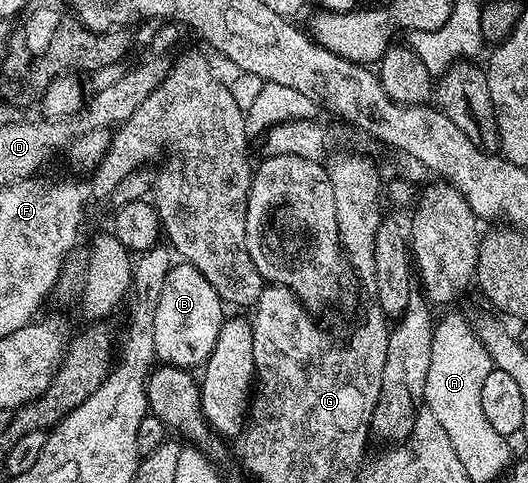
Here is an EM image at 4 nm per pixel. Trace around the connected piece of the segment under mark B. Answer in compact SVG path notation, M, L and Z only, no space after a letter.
M188 264L172 265L163 281L161 300L157 300L157 312L153 316L156 359L169 366L202 367L217 344L219 329L225 321L223 310L224 301L197 268Z

